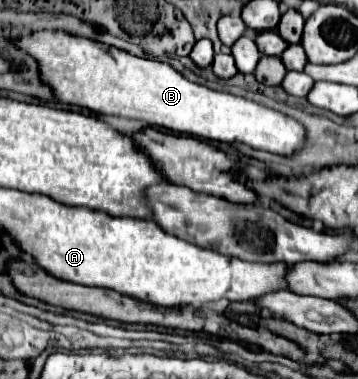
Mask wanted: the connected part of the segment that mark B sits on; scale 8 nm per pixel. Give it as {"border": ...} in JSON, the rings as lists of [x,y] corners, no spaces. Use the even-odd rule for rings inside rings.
{"border":[[[62,31],[34,33],[22,39],[20,47],[38,59],[40,75],[50,83],[60,103],[88,107],[102,115],[138,119],[146,125],[200,139],[244,143],[252,149],[278,155],[294,155],[308,141],[306,127],[298,119],[250,99],[192,83],[168,63],[156,59],[140,59],[128,51]]]}

